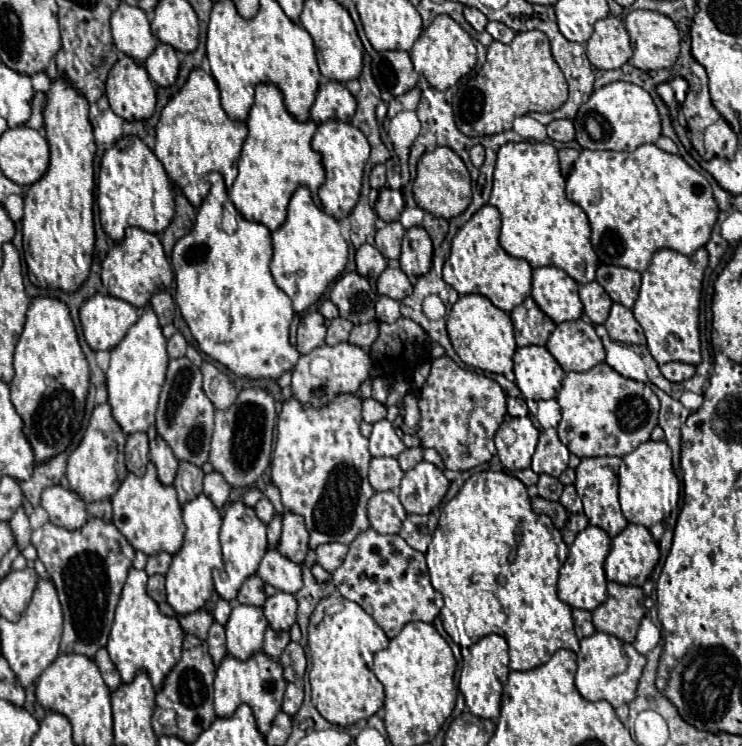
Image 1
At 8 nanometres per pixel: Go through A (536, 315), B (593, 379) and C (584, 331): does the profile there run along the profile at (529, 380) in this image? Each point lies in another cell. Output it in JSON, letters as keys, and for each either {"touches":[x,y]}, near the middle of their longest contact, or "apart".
{"A":{"touches":[531,344]},"B":{"touches":[561,385]},"C":{"touches":[554,358]}}

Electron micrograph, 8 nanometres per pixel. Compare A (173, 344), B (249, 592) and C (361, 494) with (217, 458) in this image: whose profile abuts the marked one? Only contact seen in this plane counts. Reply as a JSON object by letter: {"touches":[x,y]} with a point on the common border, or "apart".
{"A":"apart","B":"apart","C":{"touches":[273,441]}}

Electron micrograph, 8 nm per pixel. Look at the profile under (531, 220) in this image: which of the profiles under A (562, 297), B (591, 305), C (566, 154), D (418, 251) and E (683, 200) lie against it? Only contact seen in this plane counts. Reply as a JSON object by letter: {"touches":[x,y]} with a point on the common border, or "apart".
{"A":{"touches":[560,269]},"B":{"touches":[587,283]},"C":{"touches":[559,165]},"D":"apart","E":{"touches":[586,217]}}

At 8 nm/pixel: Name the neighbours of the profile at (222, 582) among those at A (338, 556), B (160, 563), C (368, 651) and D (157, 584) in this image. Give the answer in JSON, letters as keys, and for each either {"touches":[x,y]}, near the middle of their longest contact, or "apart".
{"A":"apart","B":"apart","C":"apart","D":"apart"}

